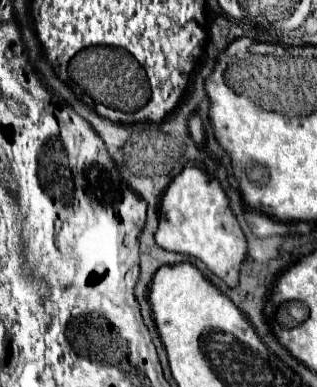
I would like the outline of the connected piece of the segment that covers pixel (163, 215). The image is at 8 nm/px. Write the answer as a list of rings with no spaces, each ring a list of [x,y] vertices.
[[[187,163],[167,187],[159,207],[159,229],[155,241],[167,251],[201,259],[229,287],[239,285],[239,271],[247,257],[247,237],[231,213],[221,183],[215,177],[209,177],[201,163]]]

